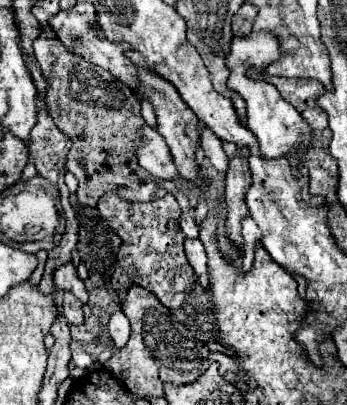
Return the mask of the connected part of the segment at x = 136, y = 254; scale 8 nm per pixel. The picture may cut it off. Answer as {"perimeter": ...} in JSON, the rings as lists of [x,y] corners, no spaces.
{"perimeter":[[[106,193],[98,201],[100,215],[106,219],[106,223],[116,229],[116,233],[122,237],[124,245],[118,251],[118,263],[116,271],[112,275],[112,289],[118,293],[120,303],[124,303],[124,297],[132,285],[140,285],[148,291],[152,291],[158,301],[168,309],[178,309],[184,305],[188,295],[194,291],[196,275],[190,267],[186,253],[184,253],[184,239],[180,227],[168,229],[168,221],[174,219],[180,223],[180,207],[172,193],[166,197],[152,201],[152,203],[130,203],[122,197],[116,197],[116,193]]]}

